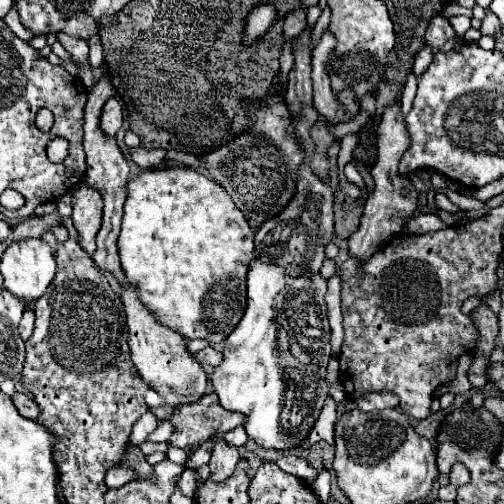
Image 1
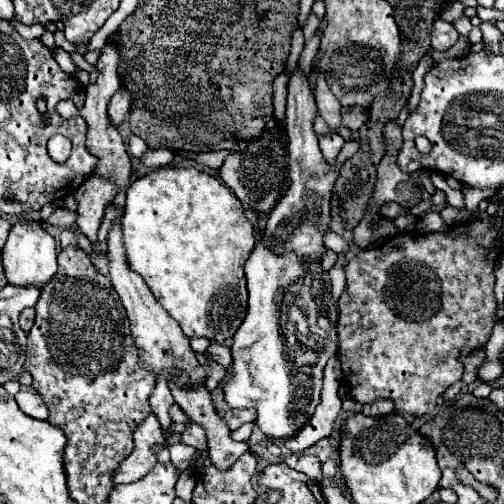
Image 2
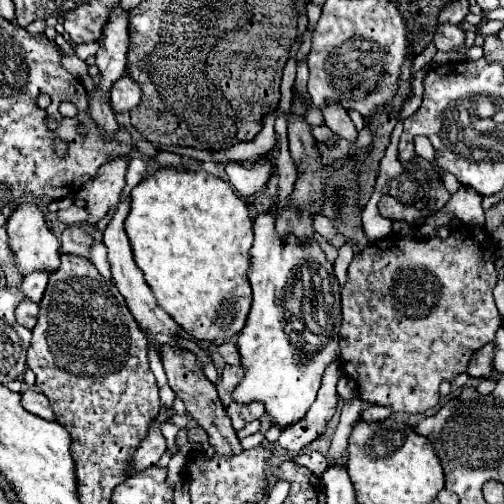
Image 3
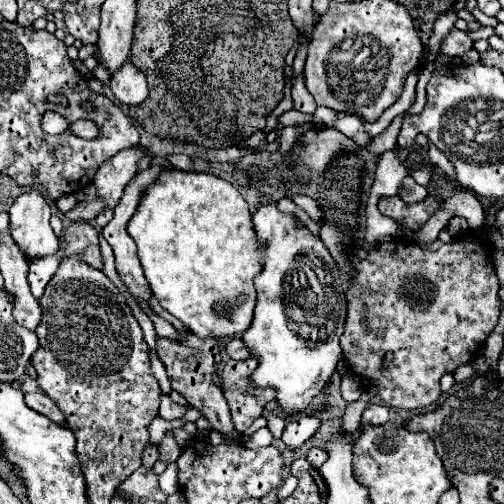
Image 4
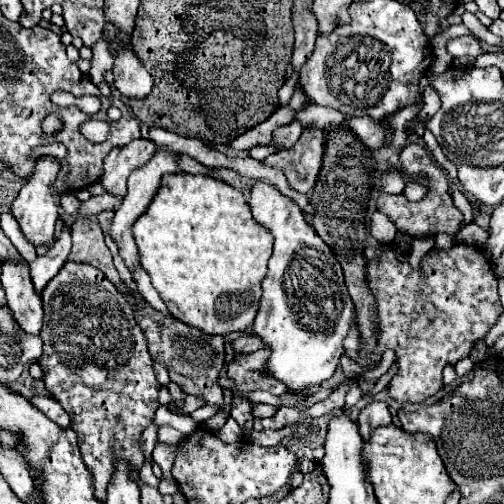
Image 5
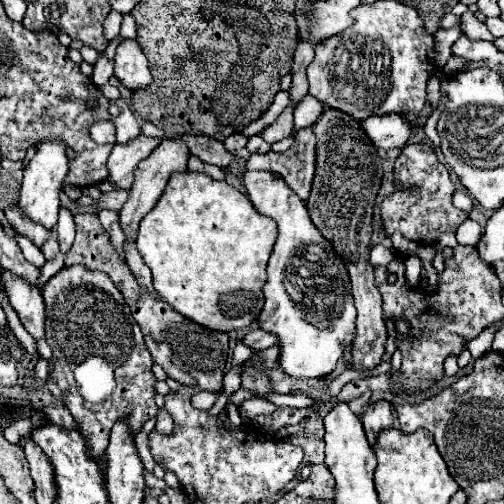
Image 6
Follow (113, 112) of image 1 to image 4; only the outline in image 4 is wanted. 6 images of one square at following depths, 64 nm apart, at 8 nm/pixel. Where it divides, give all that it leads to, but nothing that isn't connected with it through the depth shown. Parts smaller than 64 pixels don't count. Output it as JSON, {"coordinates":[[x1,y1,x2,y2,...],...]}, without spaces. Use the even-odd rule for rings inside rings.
{"coordinates":[[130,60,124,68,120,68,120,72,116,72,116,76,110,78,110,88,114,98,126,106,138,106,148,96,144,74,136,66,132,66]]}

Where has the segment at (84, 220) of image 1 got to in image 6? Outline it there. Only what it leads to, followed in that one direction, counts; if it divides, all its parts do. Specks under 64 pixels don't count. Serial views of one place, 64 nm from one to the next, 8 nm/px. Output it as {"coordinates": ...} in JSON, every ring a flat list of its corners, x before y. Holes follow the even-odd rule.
{"coordinates":[[140,134,136,140,130,140,128,144,114,144,112,154,108,156,108,180,116,188,130,188,132,186,132,176,134,168,138,166,140,160,148,158,152,150,160,144,158,138,148,138]]}

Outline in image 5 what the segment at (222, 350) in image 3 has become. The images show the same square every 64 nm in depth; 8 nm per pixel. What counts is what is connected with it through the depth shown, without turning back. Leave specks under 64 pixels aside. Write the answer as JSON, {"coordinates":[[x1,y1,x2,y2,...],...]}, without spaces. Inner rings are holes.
{"coordinates":[[242,334,232,342,232,348,236,354,252,354,252,352,264,348,264,344,260,344,260,340,256,340,256,336]]}

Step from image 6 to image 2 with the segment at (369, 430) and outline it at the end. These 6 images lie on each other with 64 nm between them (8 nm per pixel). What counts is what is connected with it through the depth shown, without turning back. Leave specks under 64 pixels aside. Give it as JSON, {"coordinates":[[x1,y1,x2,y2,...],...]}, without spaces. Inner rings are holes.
{"coordinates":[[384,398,384,400,374,400,372,404,364,404,364,406,362,406,362,412,364,412,366,416,384,416,384,414,388,414,388,412,392,412,392,410,394,410,394,402,388,400,388,398]]}

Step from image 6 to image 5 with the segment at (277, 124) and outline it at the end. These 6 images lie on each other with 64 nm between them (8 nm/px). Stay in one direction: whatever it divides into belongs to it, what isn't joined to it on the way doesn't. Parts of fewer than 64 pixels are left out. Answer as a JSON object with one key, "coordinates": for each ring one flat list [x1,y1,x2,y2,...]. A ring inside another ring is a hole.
{"coordinates":[[298,84,298,86,296,86,295,92,291,100,289,101,288,106,298,111,304,108,307,105,307,103,308,103,308,98,306,98,306,94,304,94,302,86]]}

